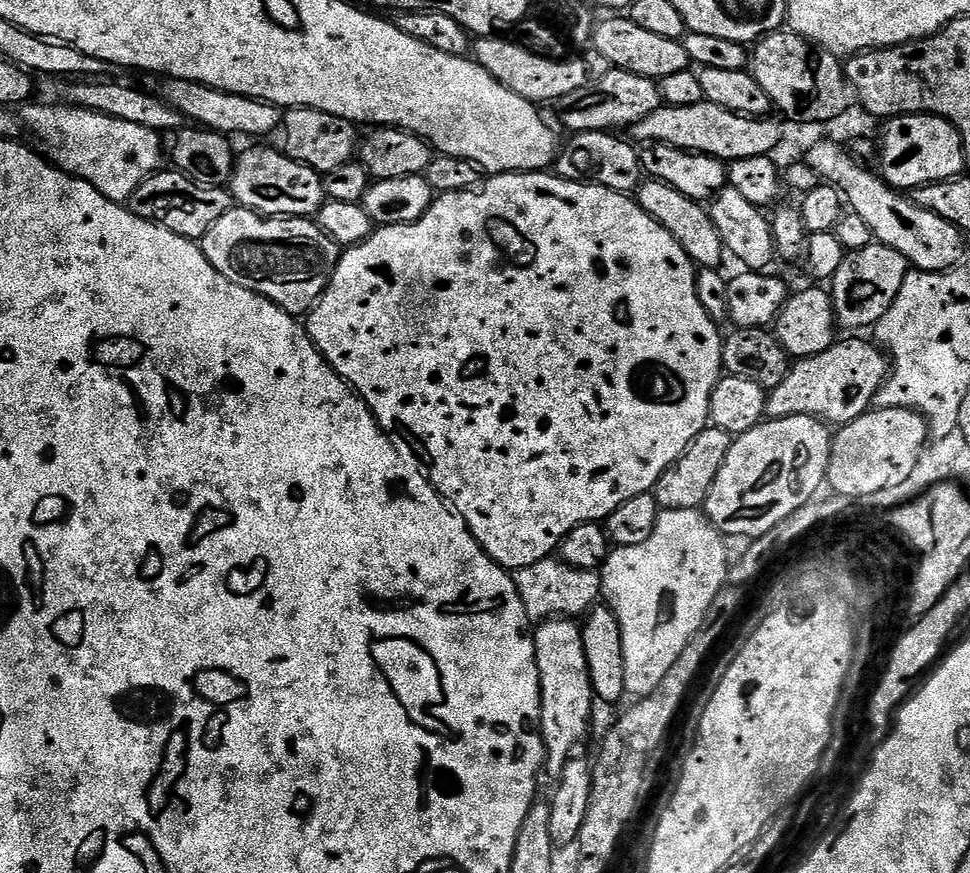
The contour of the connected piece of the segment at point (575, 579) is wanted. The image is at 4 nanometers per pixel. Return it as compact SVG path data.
M559 558L539 560L514 572L516 589L526 606L529 620L533 622L543 622L549 618L583 617L597 603L596 595L600 588L596 585L596 578L596 572L584 572Z

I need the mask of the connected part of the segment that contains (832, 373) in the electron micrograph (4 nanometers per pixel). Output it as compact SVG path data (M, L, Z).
M840 338L822 350L822 354L797 359L789 367L786 378L768 392L767 415L774 420L787 416L815 416L829 425L843 426L869 411L888 378L890 360L883 348L868 340Z

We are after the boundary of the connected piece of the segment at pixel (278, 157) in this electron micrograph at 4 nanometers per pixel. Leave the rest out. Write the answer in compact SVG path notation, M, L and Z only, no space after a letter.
M248 148L237 155L230 191L239 207L269 218L312 218L326 199L321 173L272 148Z

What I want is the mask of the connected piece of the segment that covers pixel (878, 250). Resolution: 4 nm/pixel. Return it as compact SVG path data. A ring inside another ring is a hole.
M873 242L857 252L848 252L842 266L833 274L830 281L832 305L836 311L836 322L841 329L871 329L890 310L894 298L898 298L898 290L902 290L902 282L910 271L910 265L898 250L890 250L890 246Z

